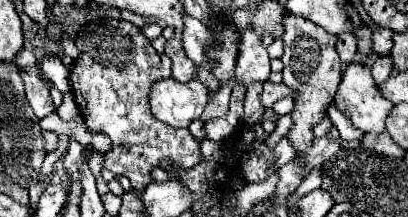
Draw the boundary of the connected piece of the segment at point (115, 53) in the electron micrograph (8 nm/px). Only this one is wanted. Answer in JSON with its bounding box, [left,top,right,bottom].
[69,17,201,191]

